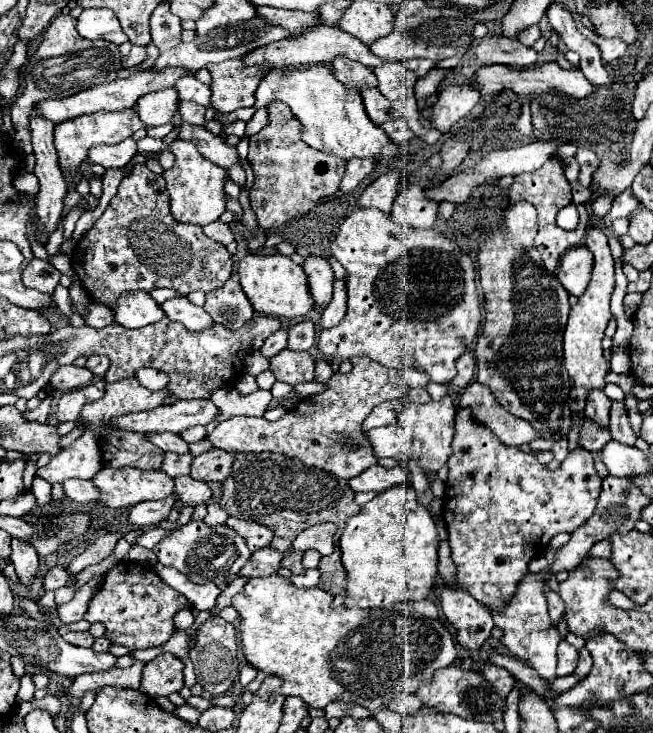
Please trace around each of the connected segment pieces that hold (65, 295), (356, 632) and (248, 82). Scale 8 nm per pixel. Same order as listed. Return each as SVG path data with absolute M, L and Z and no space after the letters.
M59 286L57 290L55 290L55 294L53 294L53 298L55 298L55 304L59 306L59 310L69 318L69 314L71 314L71 306L69 306L69 290L67 288L63 288L63 286Z
M279 574L267 578L251 578L245 592L233 596L231 606L239 612L239 638L245 660L271 676L283 680L279 686L281 696L299 696L311 708L325 708L333 700L355 702L379 714L383 706L399 692L415 692L415 688L431 680L437 668L447 668L455 660L455 644L449 630L439 620L413 618L403 612L389 610L359 610L359 608L333 608L333 596L321 588L297 588L289 578Z
M239 58L223 64L207 64L211 72L211 108L219 114L231 114L237 108L255 104L255 90L263 80L259 68L243 66Z

